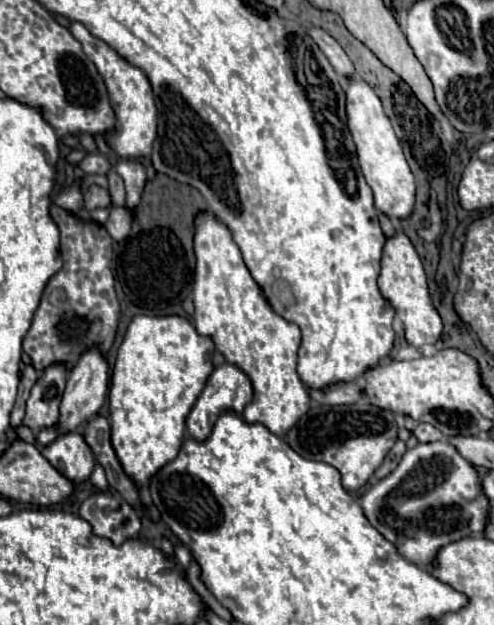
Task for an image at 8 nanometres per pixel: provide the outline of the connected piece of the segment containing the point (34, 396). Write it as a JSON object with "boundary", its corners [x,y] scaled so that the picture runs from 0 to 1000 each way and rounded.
{"boundary":[[[130,582],[97,586],[61,624],[53,640],[49,678],[69,688],[69,682],[105,682],[117,675],[117,650],[134,618],[138,592]]]}

